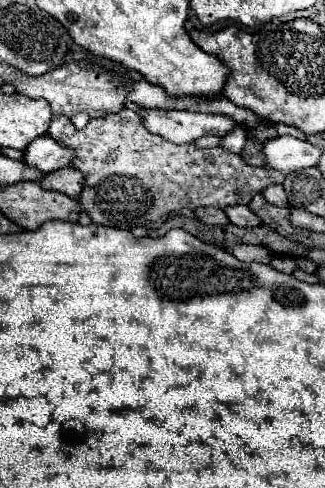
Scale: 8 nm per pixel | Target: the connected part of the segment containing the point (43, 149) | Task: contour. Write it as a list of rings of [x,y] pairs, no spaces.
[[[44,135],[38,137],[34,143],[30,143],[24,161],[30,163],[30,167],[38,167],[40,171],[52,173],[62,167],[70,167],[74,161],[74,151]]]

